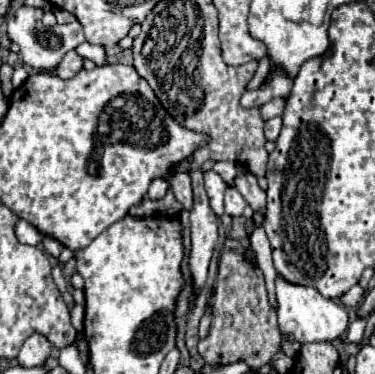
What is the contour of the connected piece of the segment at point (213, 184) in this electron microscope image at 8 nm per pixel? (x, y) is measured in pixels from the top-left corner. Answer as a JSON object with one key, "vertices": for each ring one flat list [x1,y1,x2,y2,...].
{"vertices":[[213,169,205,173,205,191,211,199,211,209,215,211,215,215,223,215,223,193,227,189,227,183,221,179,219,173,215,173]]}

